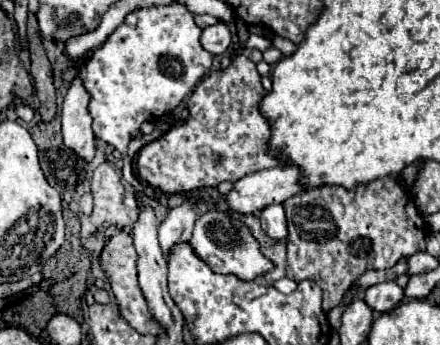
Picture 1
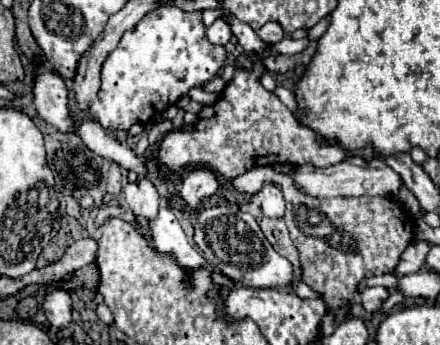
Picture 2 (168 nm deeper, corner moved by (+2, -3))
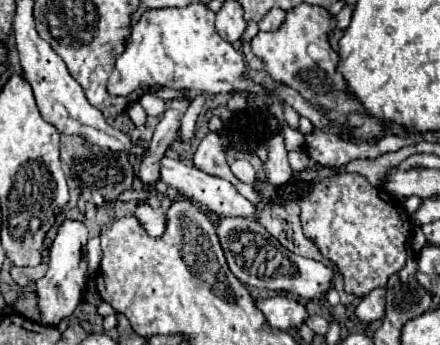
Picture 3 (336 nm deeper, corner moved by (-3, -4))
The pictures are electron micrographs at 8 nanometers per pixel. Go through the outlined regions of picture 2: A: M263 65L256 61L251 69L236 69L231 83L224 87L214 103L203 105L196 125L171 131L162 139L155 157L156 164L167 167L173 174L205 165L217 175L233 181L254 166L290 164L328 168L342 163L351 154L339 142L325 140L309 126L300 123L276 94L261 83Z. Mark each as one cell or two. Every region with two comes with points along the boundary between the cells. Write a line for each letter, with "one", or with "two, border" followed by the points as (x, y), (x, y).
A: one

